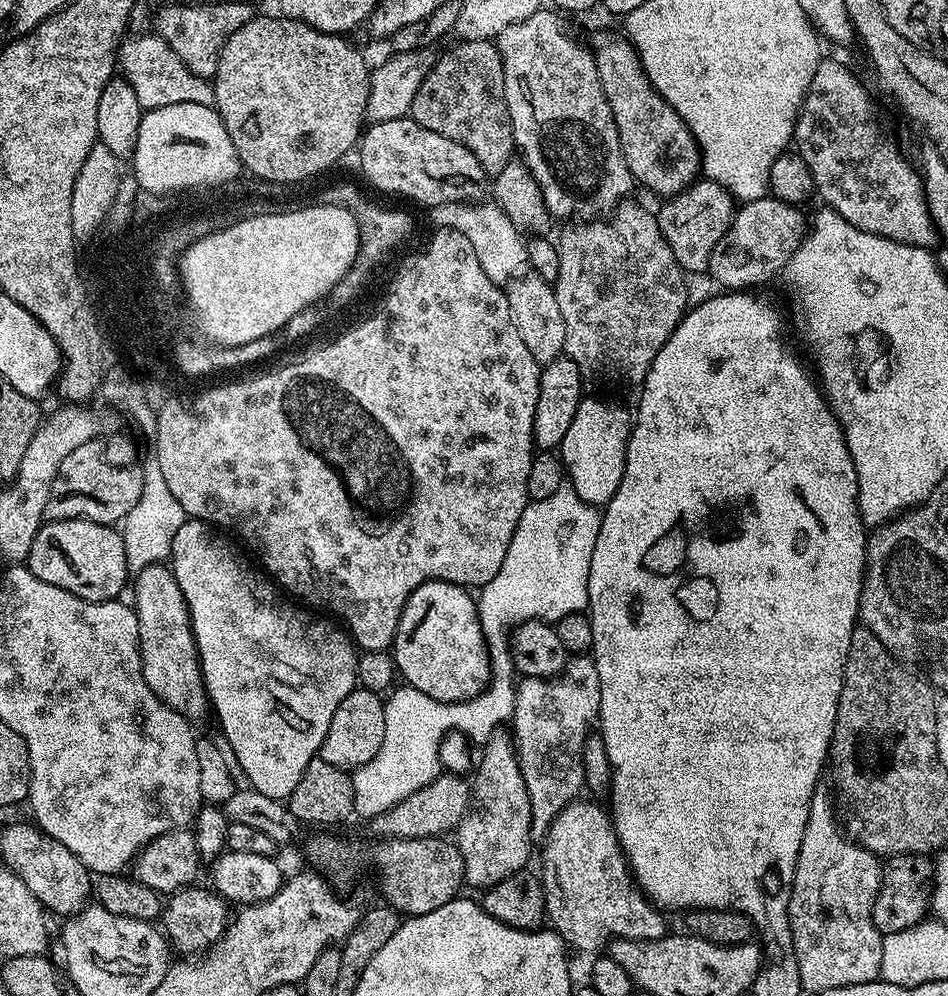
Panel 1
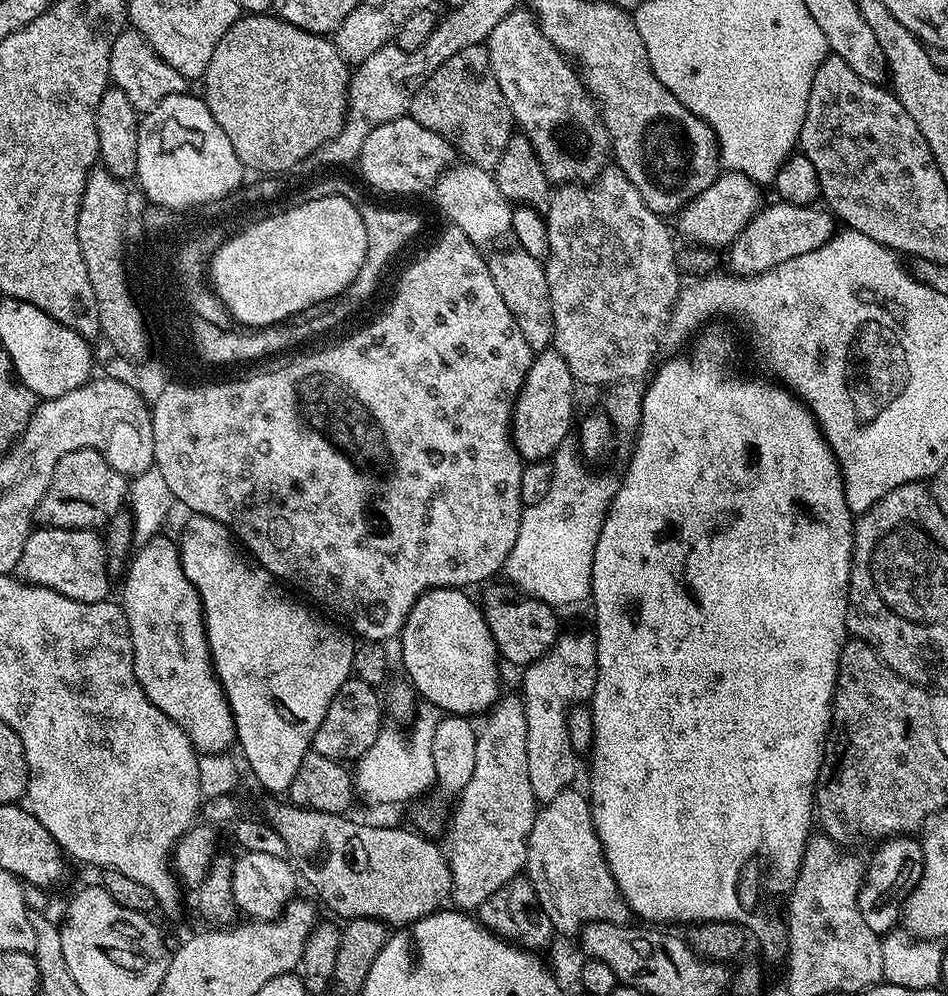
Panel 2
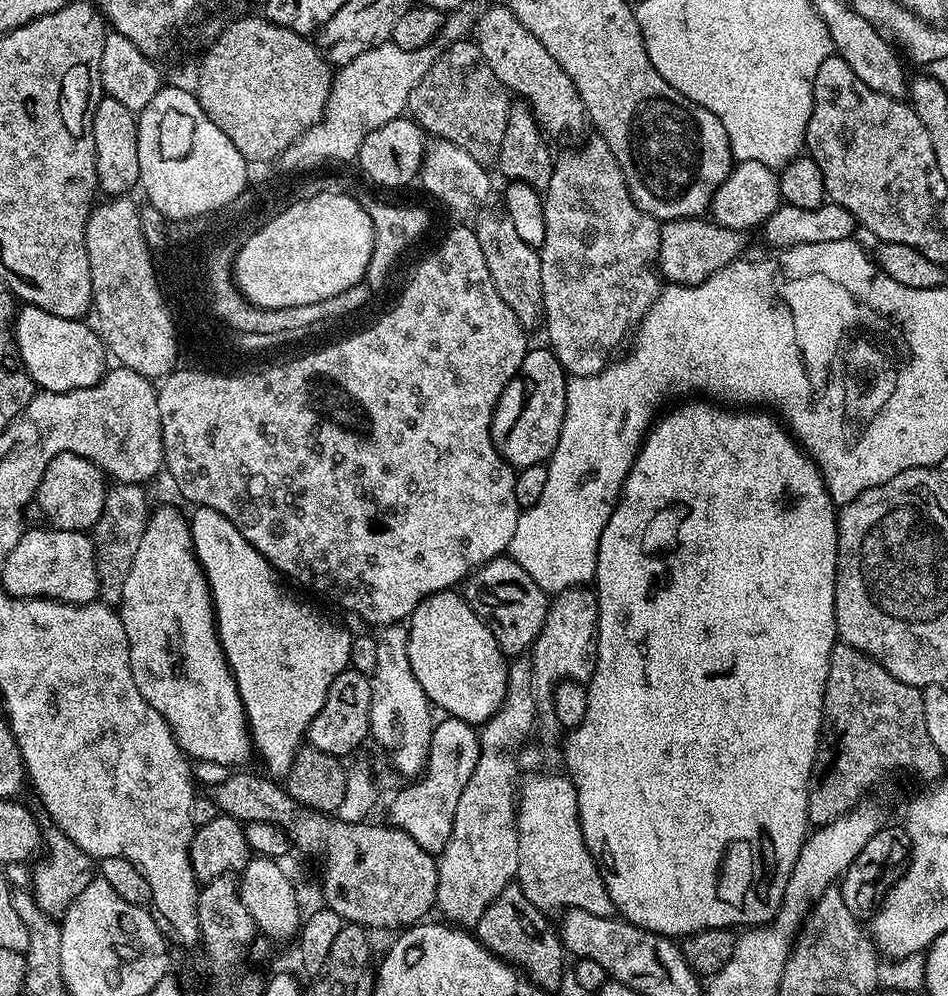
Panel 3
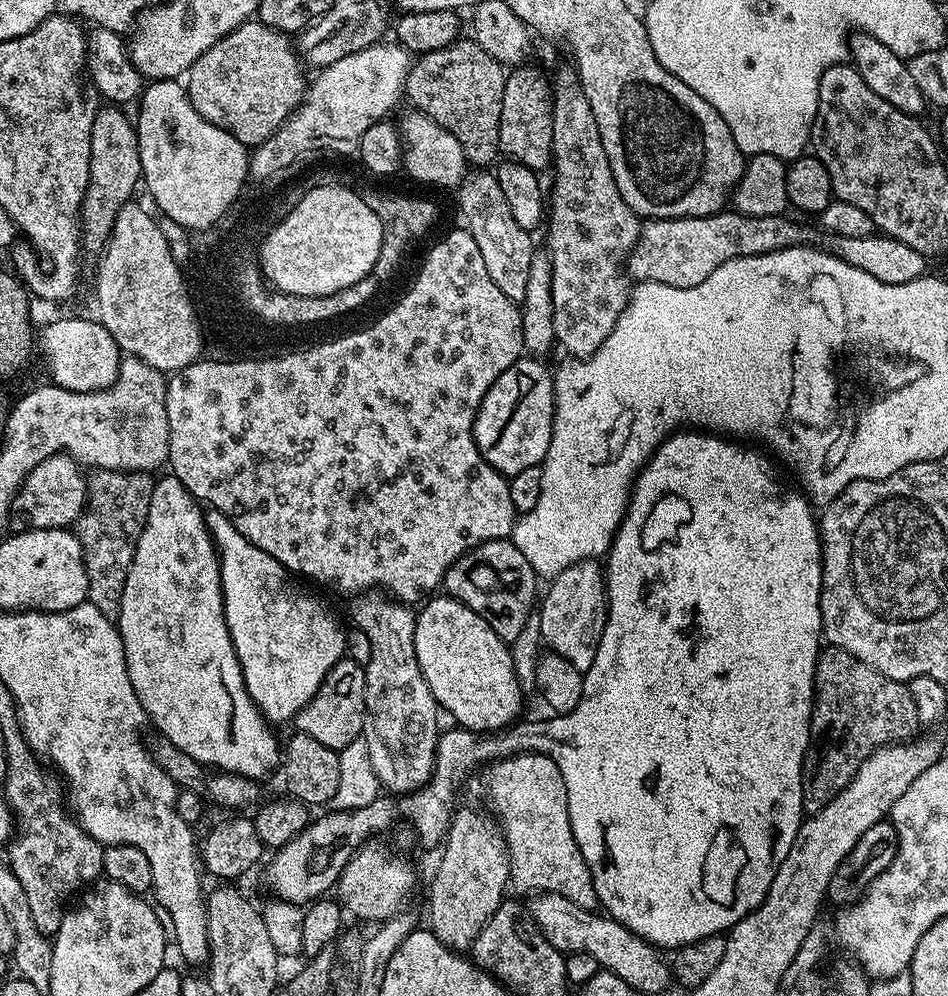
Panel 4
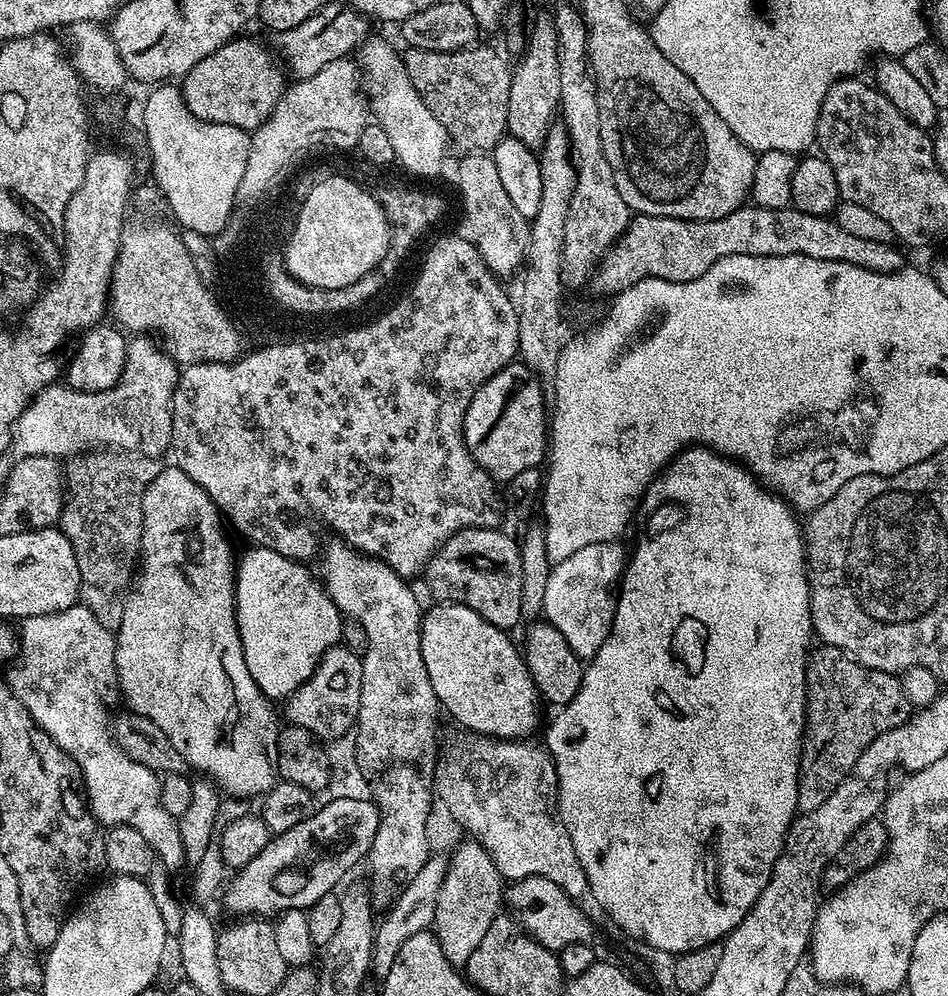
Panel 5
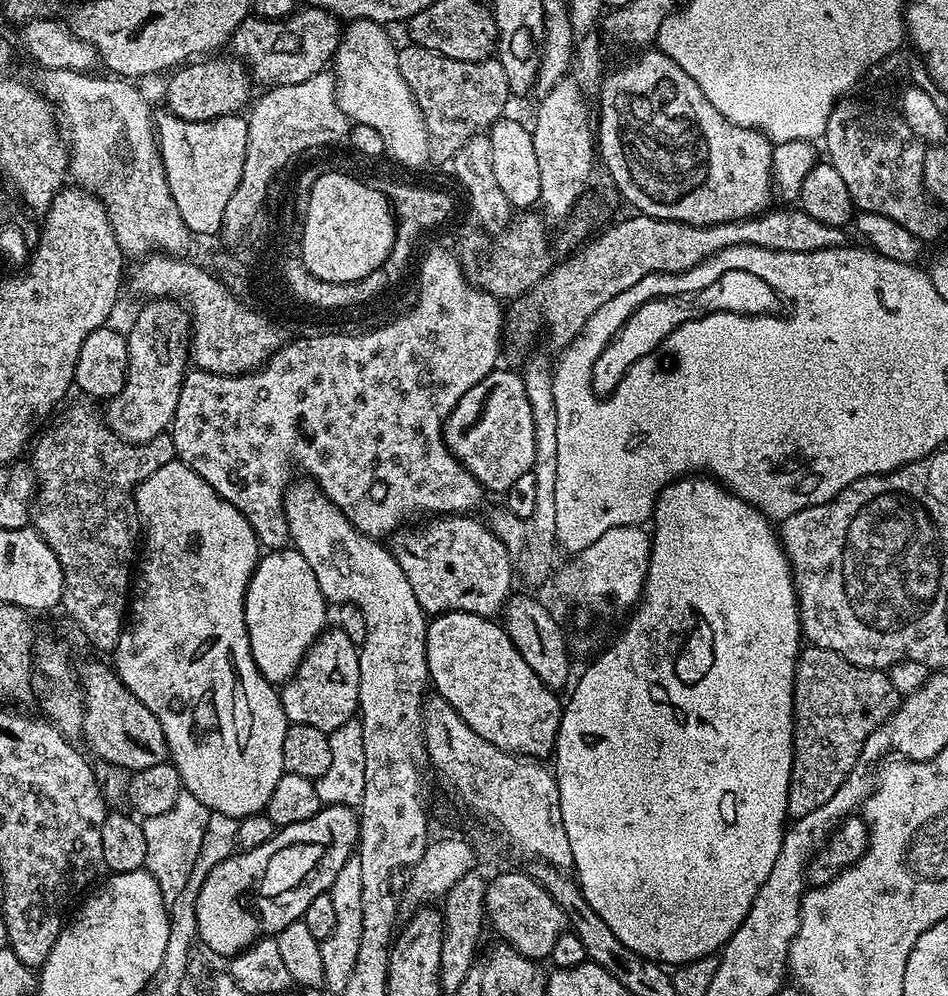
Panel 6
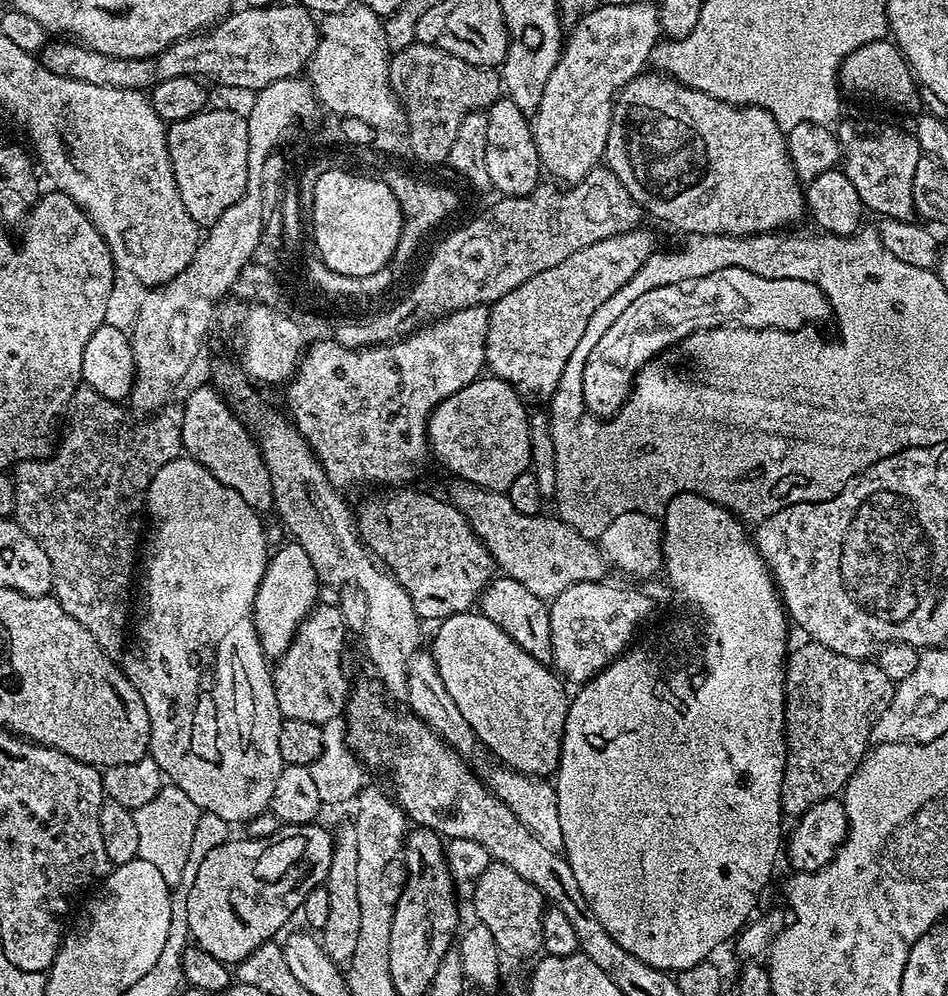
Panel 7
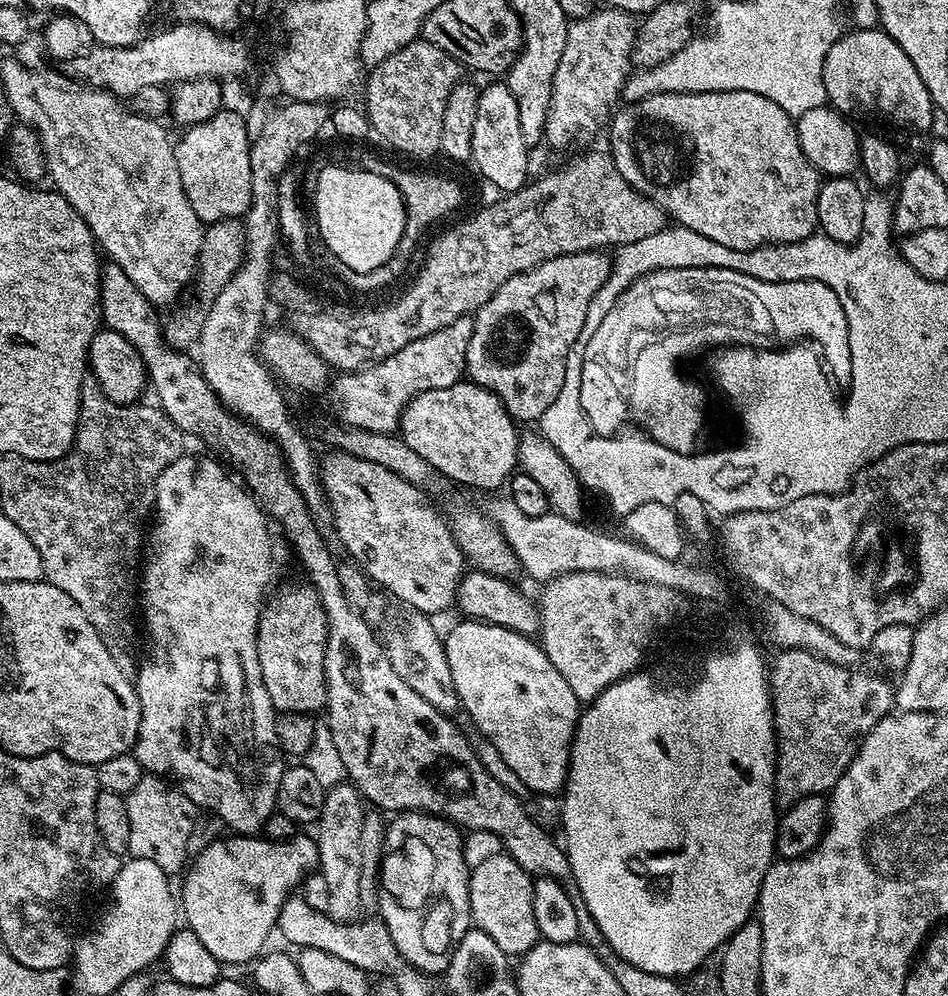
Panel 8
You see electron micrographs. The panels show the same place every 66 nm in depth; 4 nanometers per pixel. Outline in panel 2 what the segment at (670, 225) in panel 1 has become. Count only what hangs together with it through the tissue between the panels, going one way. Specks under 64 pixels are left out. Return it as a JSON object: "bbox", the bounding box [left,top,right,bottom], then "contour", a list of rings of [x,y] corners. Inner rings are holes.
{"bbox":[678,171,761,250],"contour":[[[725,171],[717,176],[702,194],[695,196],[678,213],[680,219],[680,232],[688,239],[687,243],[709,250],[718,250],[723,246],[731,244],[732,239],[748,225],[749,220],[760,211],[761,185],[756,184],[750,177],[740,172]],[[721,246],[721,248],[719,248]]]}

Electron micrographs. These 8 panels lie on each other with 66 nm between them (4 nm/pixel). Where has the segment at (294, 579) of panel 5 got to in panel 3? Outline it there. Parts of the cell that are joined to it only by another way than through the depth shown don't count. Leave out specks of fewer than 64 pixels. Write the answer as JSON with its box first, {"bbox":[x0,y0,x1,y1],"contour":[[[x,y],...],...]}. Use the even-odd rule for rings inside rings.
{"bbox":[188,506,353,777],"contour":[[[196,506],[191,511],[188,529],[192,535],[192,551],[196,553],[196,561],[200,563],[200,569],[208,580],[208,589],[212,592],[216,633],[220,635],[224,657],[236,679],[255,755],[264,759],[269,777],[287,777],[296,751],[305,743],[310,722],[326,702],[326,694],[334,678],[349,667],[353,633],[339,628],[318,609],[291,596],[284,589],[285,581],[269,560],[258,554],[258,550],[254,550],[254,546],[242,538],[240,531],[222,514],[218,514],[218,510]]]}

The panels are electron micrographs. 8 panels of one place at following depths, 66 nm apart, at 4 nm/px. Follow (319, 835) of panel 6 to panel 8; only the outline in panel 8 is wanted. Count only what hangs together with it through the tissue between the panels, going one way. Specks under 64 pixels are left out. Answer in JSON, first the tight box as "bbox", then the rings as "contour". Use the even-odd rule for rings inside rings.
{"bbox":[178,834,319,965],"contour":[[[228,834],[195,853],[183,873],[184,889],[181,892],[179,889],[178,904],[183,919],[184,916],[188,919],[185,920],[187,927],[198,934],[202,946],[206,946],[221,965],[252,962],[265,951],[264,939],[277,927],[282,906],[319,866],[319,846],[311,835],[297,834],[291,840],[277,842],[256,834]]]}

